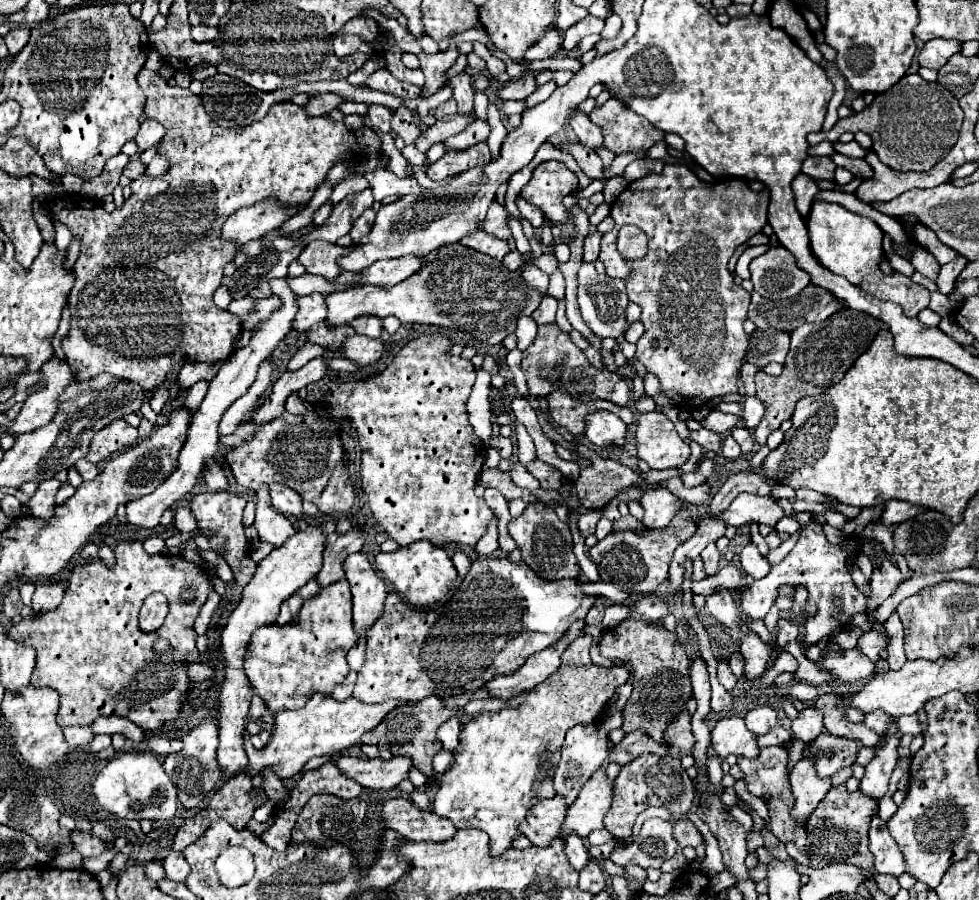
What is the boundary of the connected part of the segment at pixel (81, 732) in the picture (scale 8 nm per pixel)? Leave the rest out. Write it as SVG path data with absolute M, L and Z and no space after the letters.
M66 727L64 737L66 737L68 745L82 747L82 745L88 745L94 739L94 733L92 733L90 727Z

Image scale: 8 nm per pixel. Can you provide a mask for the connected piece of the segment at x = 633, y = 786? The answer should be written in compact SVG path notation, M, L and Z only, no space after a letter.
M640 755L632 763L626 763L620 769L620 775L614 783L614 797L608 815L604 817L604 827L618 839L628 839L632 833L632 825L636 817L648 807L666 807L674 819L680 819L690 813L694 803L694 781L688 777L678 757L666 755Z

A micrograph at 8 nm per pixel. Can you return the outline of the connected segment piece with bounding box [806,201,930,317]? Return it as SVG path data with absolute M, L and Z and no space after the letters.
M816 201L812 205L806 225L808 225L808 235L810 235L812 255L820 261L822 267L832 271L834 275L842 275L848 281L854 281L854 285L862 287L866 293L874 295L876 299L898 303L908 317L916 317L920 309L928 307L930 291L926 287L912 283L910 277L898 271L888 275L880 269L882 257L884 257L884 249L882 249L884 231L872 219L850 213L836 203Z

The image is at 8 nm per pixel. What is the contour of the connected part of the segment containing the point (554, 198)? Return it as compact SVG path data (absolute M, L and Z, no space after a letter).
M546 161L532 171L532 179L520 191L520 197L532 205L538 205L542 213L554 221L564 223L568 211L562 199L578 187L578 177L560 161Z

